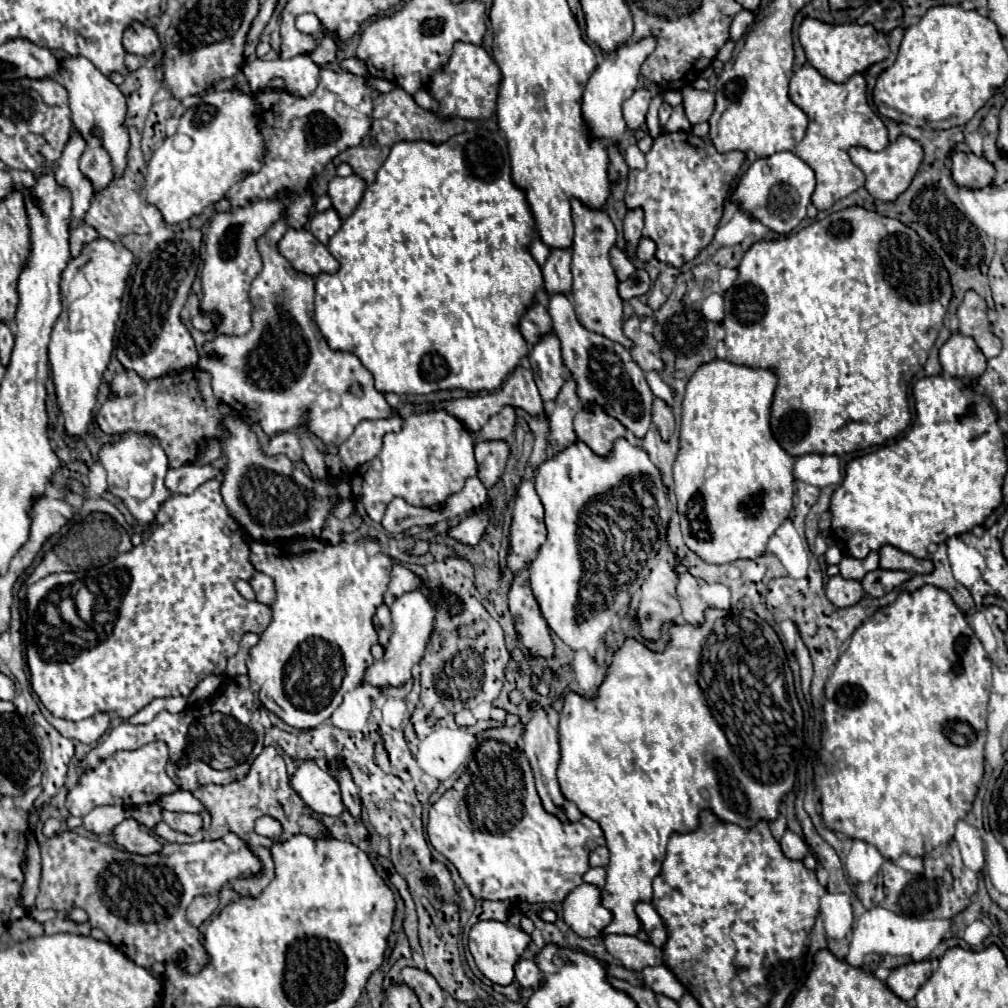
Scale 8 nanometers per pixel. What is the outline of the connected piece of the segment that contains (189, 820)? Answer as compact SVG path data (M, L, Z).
M162 810L162 818L168 826L186 834L194 834L202 828L202 818L198 814L176 814L176 812Z

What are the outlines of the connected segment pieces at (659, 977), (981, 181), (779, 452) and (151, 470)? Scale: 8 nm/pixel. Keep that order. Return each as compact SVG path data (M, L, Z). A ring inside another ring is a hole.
M665 965L644 968L642 970L642 980L652 992L664 994L664 996L668 996L668 998L672 998L676 1002L684 994L684 986L676 980L676 976L672 976L672 972L668 972Z
M956 152L952 156L952 178L960 188L984 188L992 184L994 172L994 166L986 158L972 152Z
M726 360L702 364L688 380L682 402L680 450L674 460L674 492L678 498L684 544L708 564L728 564L738 558L758 558L774 530L790 516L794 476L790 456L770 432L770 406L776 390L772 370L736 366Z
M130 432L120 436L120 440L116 442L104 444L100 450L100 462L108 474L108 490L128 506L128 510L134 514L138 522L150 524L160 504L170 496L170 492L164 486L168 458L160 448L160 442L146 434Z

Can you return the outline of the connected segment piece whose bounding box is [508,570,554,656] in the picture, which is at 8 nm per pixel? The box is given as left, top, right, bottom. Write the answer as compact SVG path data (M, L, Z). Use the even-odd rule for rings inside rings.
M528 570L518 572L514 576L514 584L508 594L508 604L510 604L510 612L516 618L516 632L524 642L524 646L528 646L532 654L552 656L554 642L550 638L548 624L542 618L540 606L532 596L528 584Z

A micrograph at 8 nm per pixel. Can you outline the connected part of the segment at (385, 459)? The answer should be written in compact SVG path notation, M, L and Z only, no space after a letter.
M414 404L400 406L398 414L404 418L402 430L398 434L386 434L380 454L374 460L356 468L356 472L352 474L350 484L352 484L354 500L364 504L368 516L374 522L382 520L382 512L388 506L388 500L392 500L392 496L400 496L412 506L432 506L432 504L444 502L448 496L460 492L460 488L464 488L466 478L476 476L476 472L478 472L476 460L474 460L474 440L472 440L470 432L464 428L464 424L444 410L416 414L414 408L416 408Z

